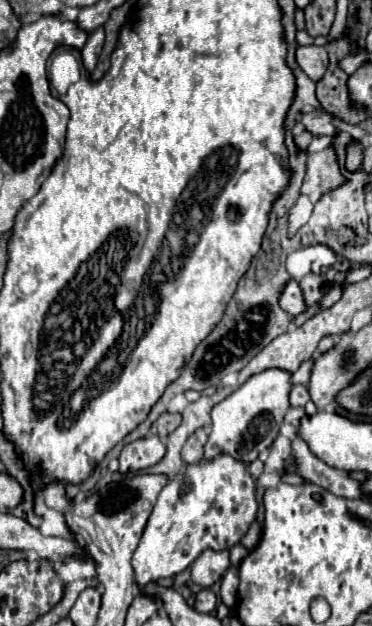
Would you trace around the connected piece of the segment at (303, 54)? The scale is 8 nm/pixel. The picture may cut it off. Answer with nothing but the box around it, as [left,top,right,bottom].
[296,45,328,81]

